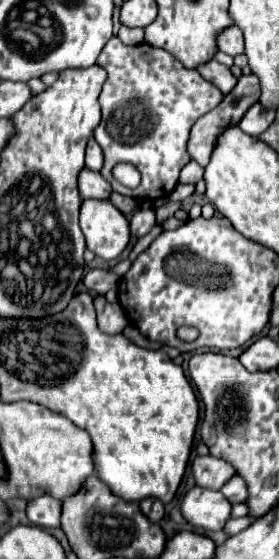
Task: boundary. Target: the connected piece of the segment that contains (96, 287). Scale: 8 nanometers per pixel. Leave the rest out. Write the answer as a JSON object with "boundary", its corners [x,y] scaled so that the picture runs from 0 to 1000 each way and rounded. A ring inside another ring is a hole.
{"boundary":[[[333,479],[305,490],[297,497],[297,508],[333,522],[333,526],[376,526],[384,519],[412,515],[419,512],[419,501],[427,494],[412,494],[405,487],[391,483],[362,483],[362,479]]]}

